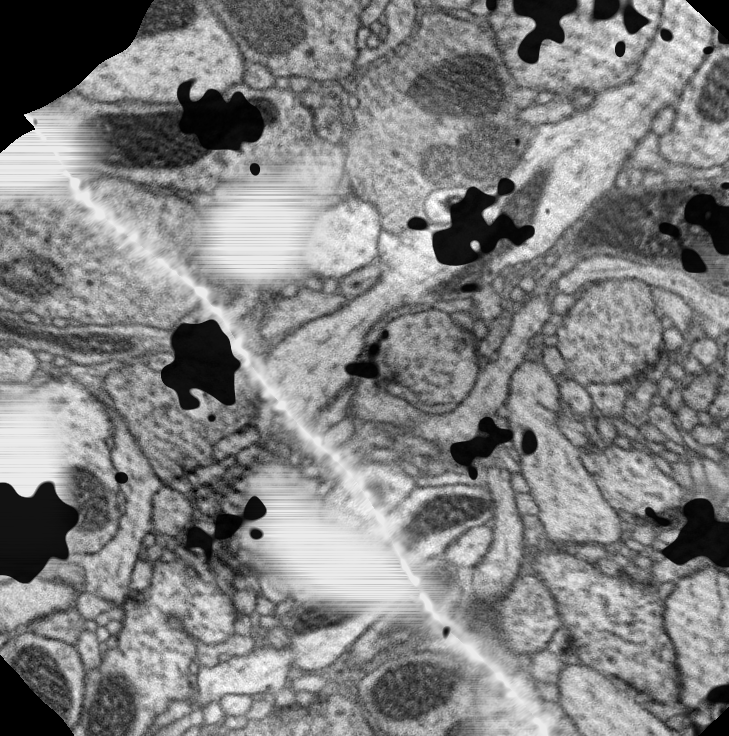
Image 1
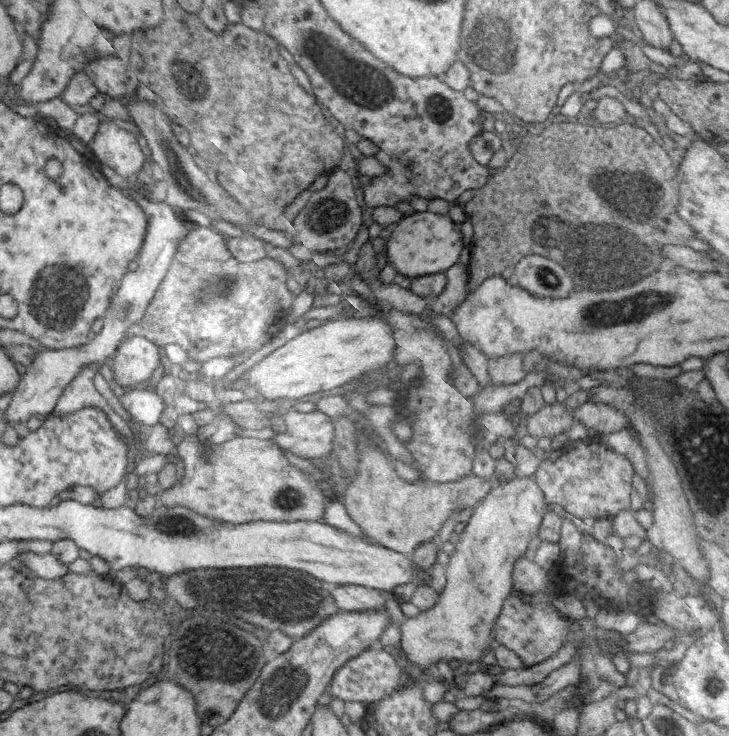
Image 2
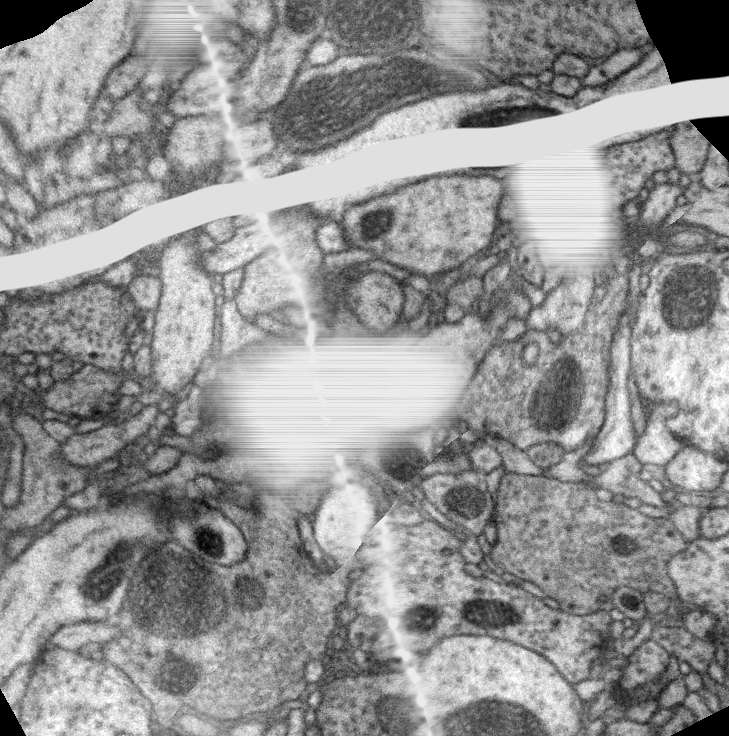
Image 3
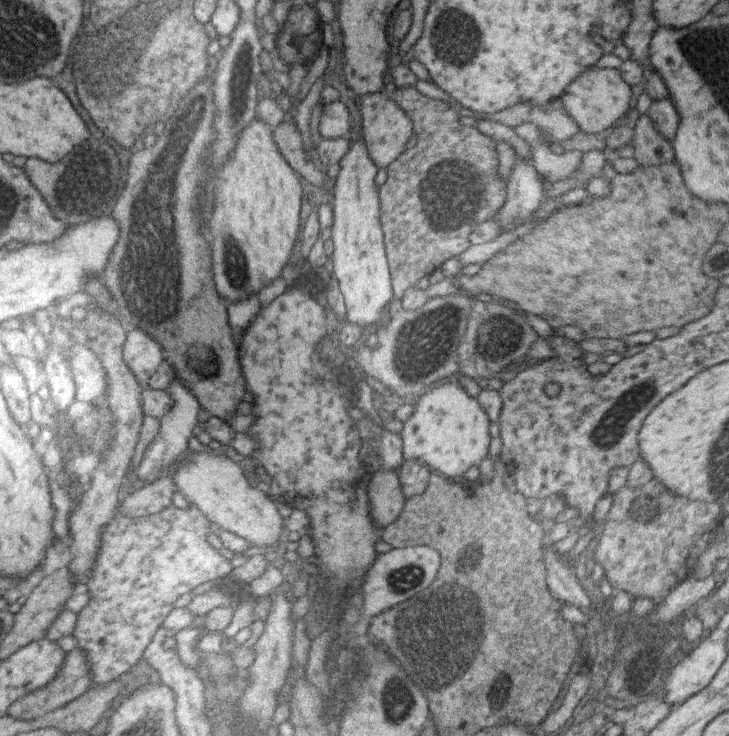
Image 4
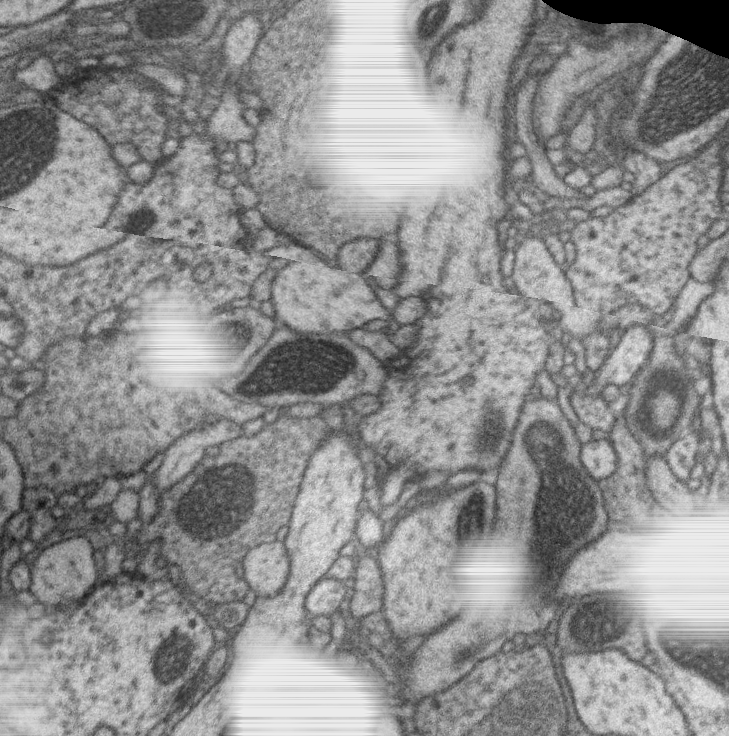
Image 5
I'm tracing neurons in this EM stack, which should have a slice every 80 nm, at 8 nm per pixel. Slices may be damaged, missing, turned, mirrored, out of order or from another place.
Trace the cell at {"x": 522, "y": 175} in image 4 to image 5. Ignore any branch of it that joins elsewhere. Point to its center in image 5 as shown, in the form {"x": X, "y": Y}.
{"x": 179, "y": 459}

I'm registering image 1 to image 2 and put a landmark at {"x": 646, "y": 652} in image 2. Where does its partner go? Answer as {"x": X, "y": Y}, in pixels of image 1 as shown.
{"x": 723, "y": 439}

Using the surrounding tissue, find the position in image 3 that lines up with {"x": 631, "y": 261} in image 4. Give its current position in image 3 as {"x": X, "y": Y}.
{"x": 582, "y": 539}

